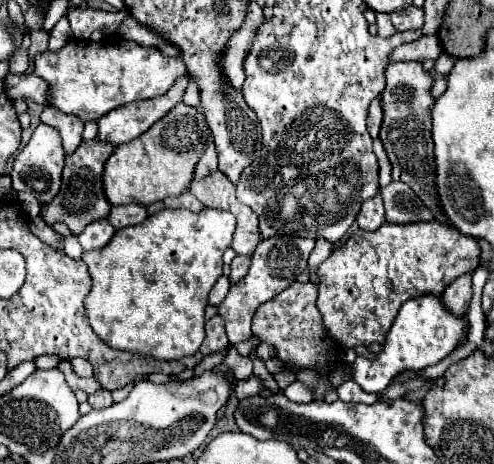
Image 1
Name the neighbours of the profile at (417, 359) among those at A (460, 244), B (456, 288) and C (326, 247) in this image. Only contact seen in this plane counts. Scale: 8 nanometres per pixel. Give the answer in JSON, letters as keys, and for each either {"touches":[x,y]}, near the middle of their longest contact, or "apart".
{"A":{"touches":[400,307]},"B":{"touches":[448,310]},"C":"apart"}

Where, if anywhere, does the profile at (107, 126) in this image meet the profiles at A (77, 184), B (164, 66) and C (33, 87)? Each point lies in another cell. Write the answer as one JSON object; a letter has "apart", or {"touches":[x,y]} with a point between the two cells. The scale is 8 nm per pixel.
{"A":{"touches":[105,142]},"B":{"touches":[143,99]},"C":"apart"}

